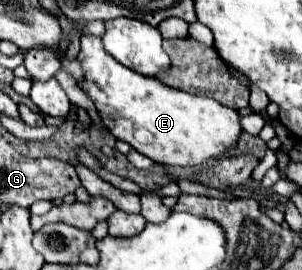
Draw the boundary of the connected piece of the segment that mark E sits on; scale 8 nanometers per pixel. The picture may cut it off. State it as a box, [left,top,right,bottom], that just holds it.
[79,35,241,167]

